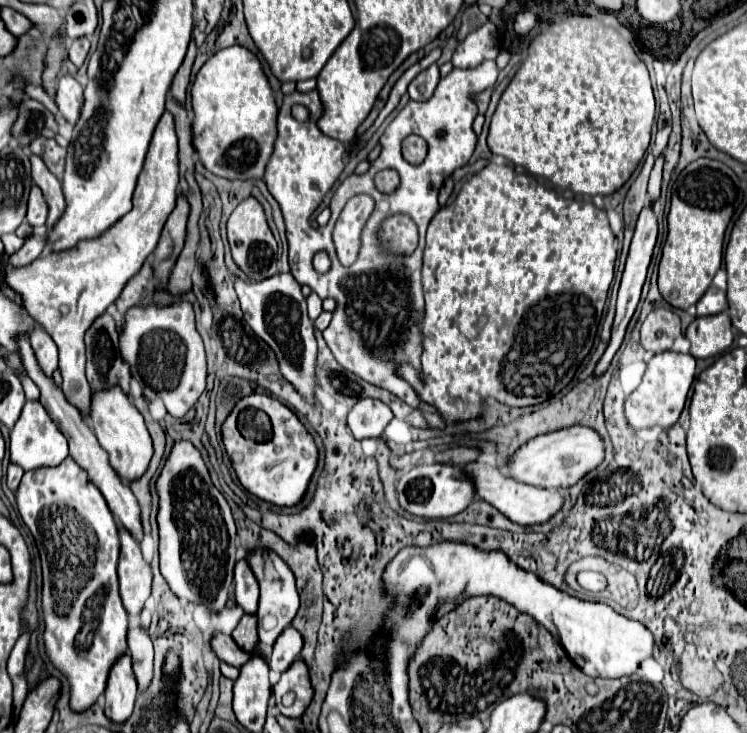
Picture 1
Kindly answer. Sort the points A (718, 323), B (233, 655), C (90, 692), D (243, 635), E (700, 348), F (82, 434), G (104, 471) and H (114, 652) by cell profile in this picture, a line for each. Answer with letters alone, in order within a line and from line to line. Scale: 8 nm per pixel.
A E
B
C H
D
F G

